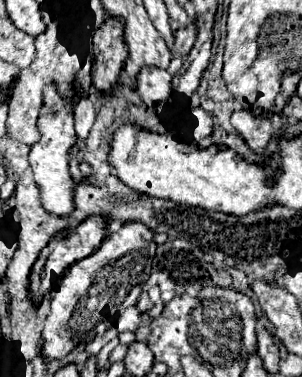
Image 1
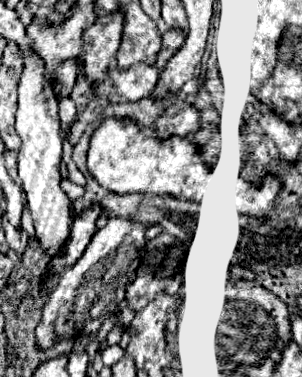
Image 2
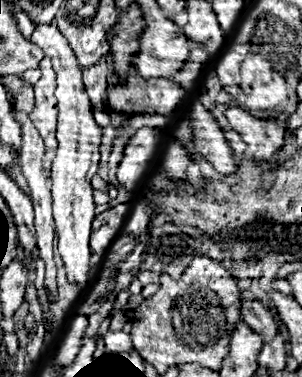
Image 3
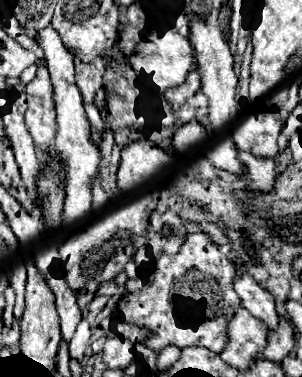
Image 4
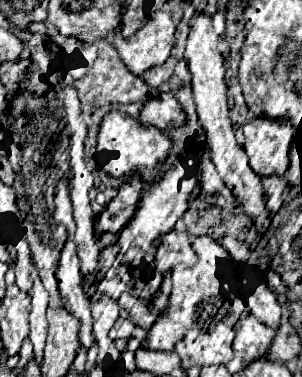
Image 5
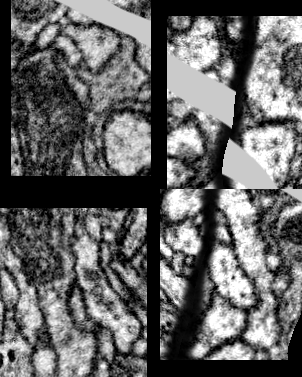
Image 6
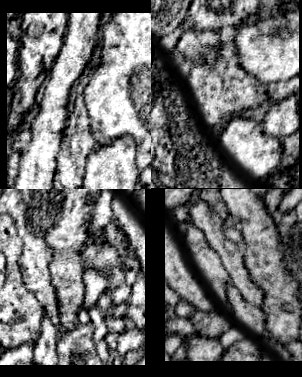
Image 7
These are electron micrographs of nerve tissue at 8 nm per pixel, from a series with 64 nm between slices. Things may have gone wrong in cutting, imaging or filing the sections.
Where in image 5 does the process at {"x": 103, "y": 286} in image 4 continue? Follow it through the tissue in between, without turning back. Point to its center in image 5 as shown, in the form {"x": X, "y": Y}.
{"x": 142, "y": 316}

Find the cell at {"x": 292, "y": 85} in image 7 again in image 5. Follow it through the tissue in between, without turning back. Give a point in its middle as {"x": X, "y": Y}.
{"x": 162, "y": 74}

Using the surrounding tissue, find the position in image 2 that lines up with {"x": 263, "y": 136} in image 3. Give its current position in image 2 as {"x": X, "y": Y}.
{"x": 292, "y": 142}

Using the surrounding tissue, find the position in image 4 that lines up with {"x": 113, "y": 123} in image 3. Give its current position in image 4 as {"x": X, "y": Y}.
{"x": 112, "y": 130}

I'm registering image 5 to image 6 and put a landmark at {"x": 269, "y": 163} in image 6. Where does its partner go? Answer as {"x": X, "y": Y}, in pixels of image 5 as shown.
{"x": 269, "y": 157}

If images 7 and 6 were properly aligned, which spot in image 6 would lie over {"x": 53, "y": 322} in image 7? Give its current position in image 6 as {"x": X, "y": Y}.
{"x": 54, "y": 375}

